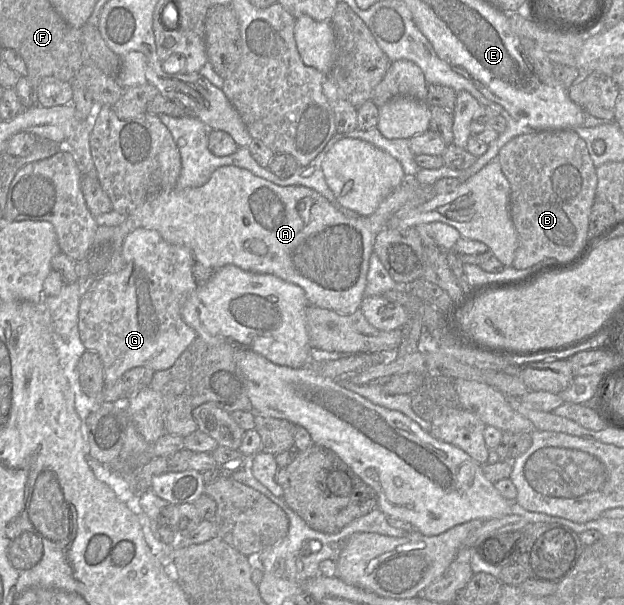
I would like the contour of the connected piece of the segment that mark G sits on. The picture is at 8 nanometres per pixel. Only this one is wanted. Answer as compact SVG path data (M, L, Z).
M138 228L129 233L122 244L124 267L117 273L95 279L80 301L78 329L86 350L96 352L103 364L104 383L113 385L126 371L134 367L166 370L173 366L184 350L198 337L196 331L182 319L182 307L197 288L192 268L192 252L184 246L166 242L155 231Z

